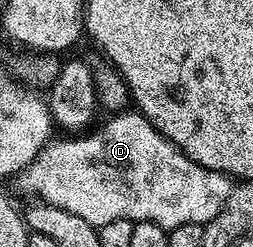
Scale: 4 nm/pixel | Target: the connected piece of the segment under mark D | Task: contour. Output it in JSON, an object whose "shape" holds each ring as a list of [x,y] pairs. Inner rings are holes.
{"shape":[[[123,111],[112,117],[115,118],[112,121],[105,122],[103,126],[100,124],[82,135],[63,139],[67,141],[58,141],[58,139],[48,141],[47,146],[37,155],[37,159],[33,159],[33,163],[29,163],[17,174],[17,182],[19,181],[20,187],[28,193],[28,198],[44,201],[53,207],[61,207],[65,211],[70,211],[73,215],[81,215],[81,219],[85,219],[85,223],[96,227],[110,223],[112,219],[129,219],[134,222],[148,221],[149,223],[157,223],[162,229],[168,231],[181,227],[185,223],[195,223],[204,226],[217,215],[217,211],[221,211],[221,207],[225,207],[225,201],[229,199],[233,188],[232,178],[226,177],[221,171],[209,171],[205,167],[201,167],[201,163],[189,159],[189,155],[182,153],[169,138],[161,135],[161,131],[157,131],[157,127],[153,127],[153,123],[149,123],[149,119],[144,117],[142,113],[138,111]]]}

